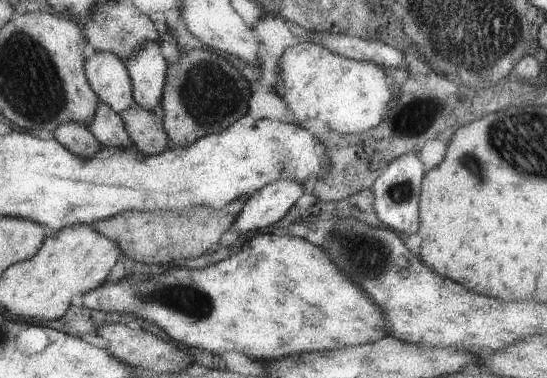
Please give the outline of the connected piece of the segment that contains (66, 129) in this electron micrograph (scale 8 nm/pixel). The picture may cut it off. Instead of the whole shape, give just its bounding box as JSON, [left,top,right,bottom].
[51,122,103,157]

